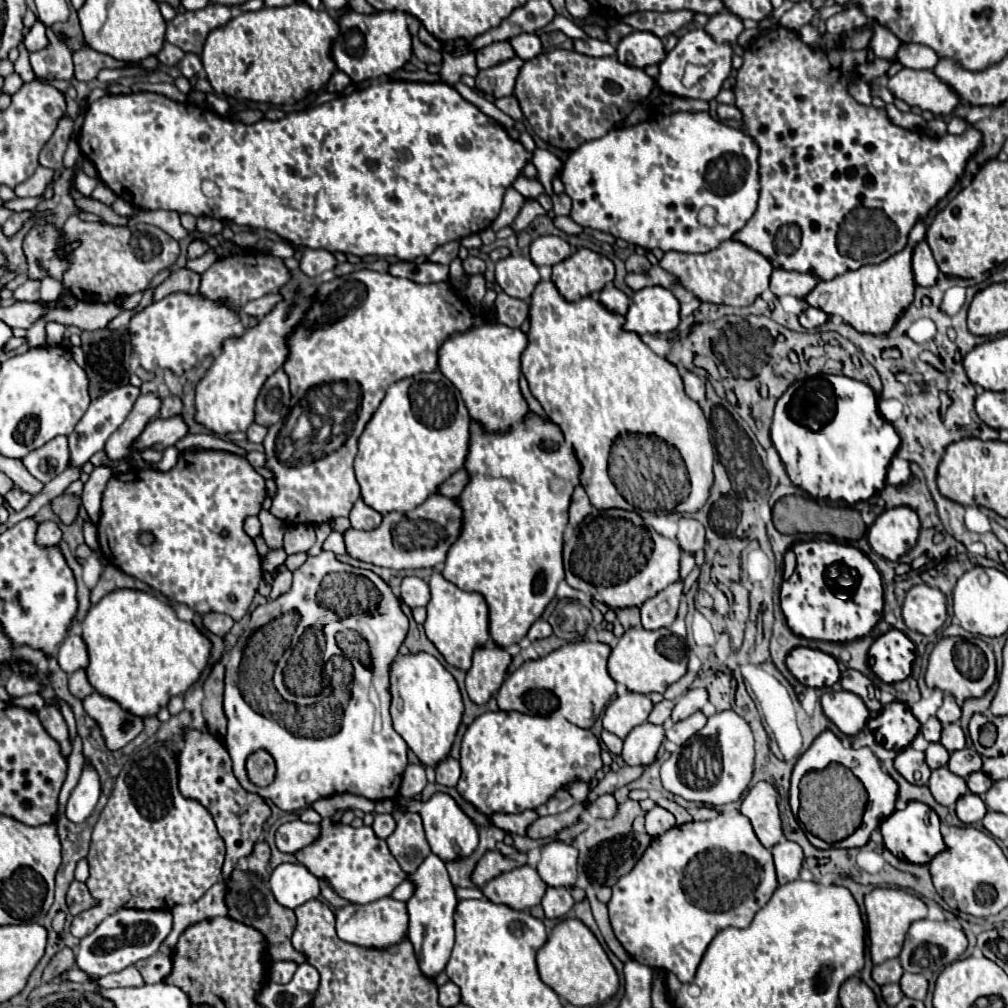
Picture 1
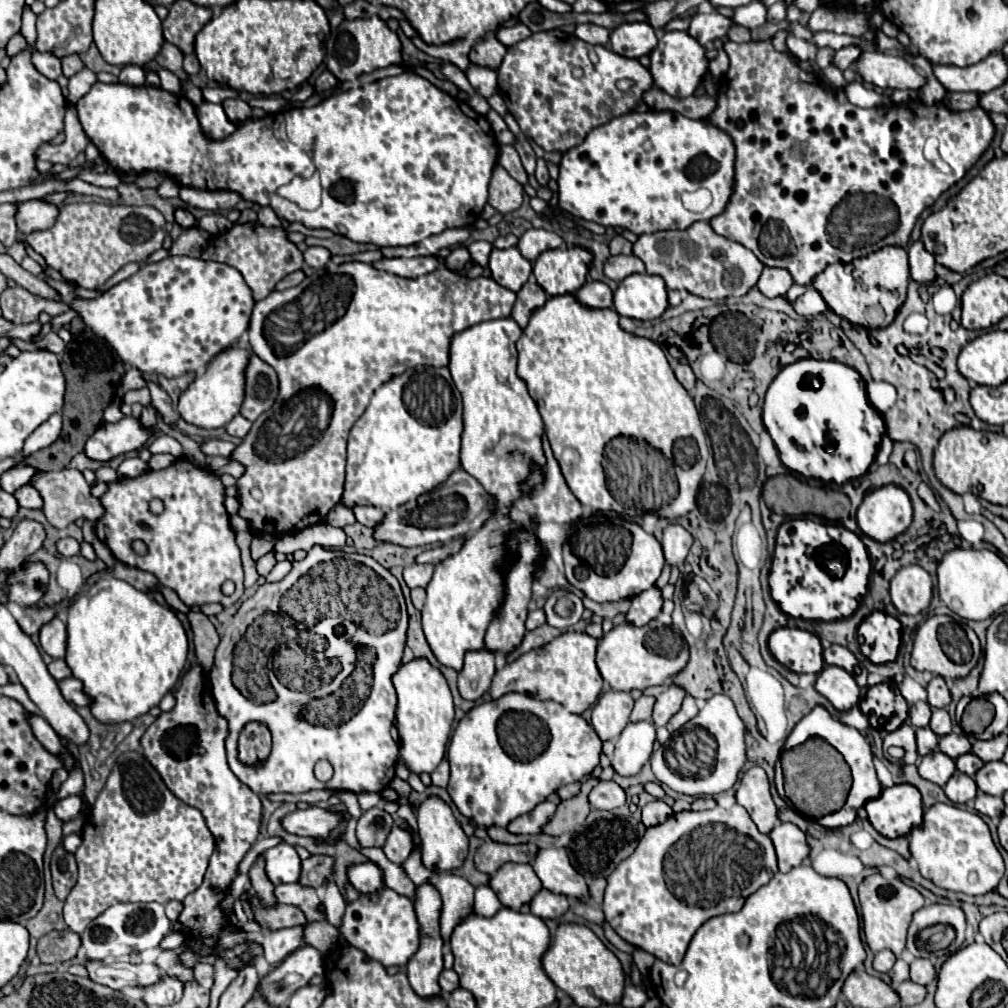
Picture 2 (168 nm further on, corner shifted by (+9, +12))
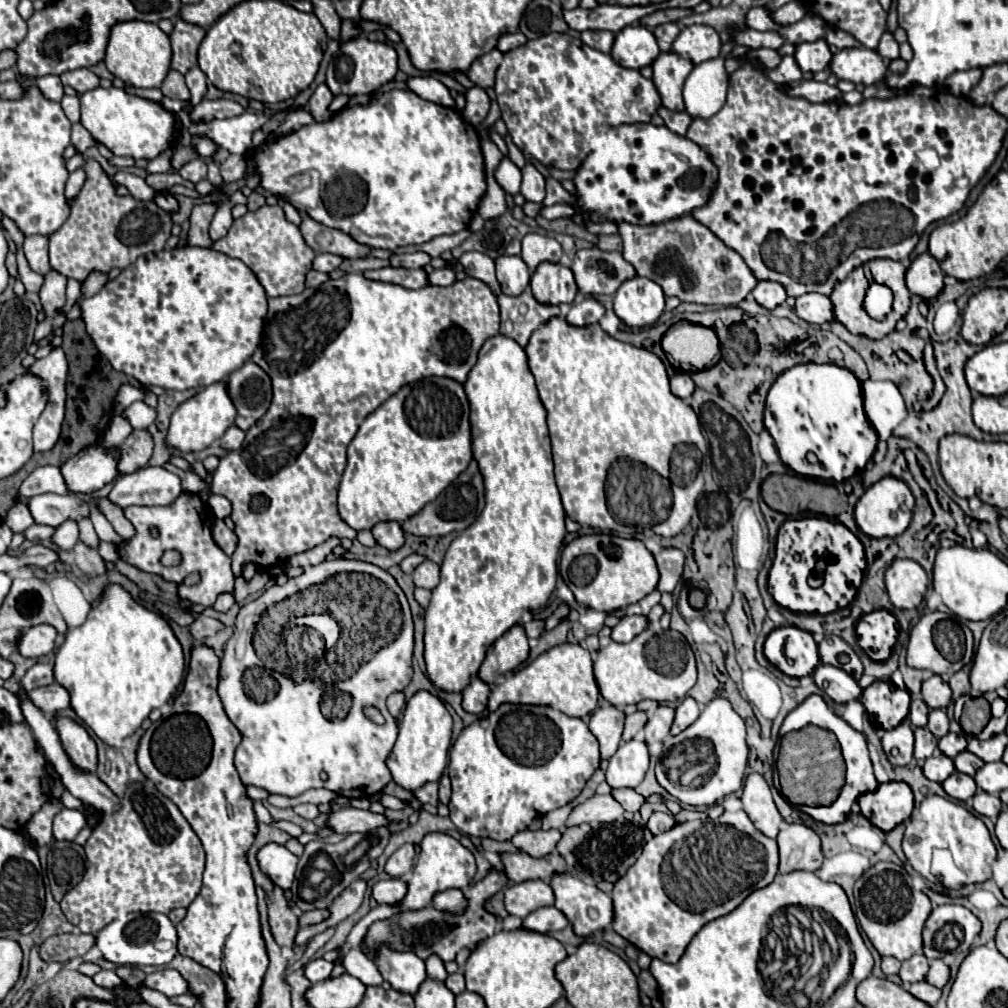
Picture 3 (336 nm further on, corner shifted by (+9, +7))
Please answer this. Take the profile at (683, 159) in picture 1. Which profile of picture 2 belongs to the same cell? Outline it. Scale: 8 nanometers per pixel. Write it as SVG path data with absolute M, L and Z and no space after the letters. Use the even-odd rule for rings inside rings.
M628 112L590 130L582 144L562 154L558 200L560 208L574 218L598 222L602 226L624 228L638 236L662 230L686 230L694 222L710 222L714 216L726 210L734 192L734 164L736 148L732 138L708 120L692 120L678 112ZM696 188L708 188L712 192L712 204L700 214L686 210L680 200L682 192Z

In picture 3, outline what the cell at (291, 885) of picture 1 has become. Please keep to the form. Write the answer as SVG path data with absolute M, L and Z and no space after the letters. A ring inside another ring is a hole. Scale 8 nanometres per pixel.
M266 843L256 853L260 871L280 889L290 889L296 875L298 857L290 853L284 845L278 843Z

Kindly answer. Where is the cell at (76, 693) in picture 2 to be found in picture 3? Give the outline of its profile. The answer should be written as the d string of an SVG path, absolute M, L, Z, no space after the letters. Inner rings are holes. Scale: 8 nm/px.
M58 683L36 687L36 689L28 691L26 695L42 713L56 713L70 705L70 695Z

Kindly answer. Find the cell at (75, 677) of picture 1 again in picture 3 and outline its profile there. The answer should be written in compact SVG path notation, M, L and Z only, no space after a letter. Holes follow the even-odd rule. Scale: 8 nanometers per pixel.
M36 663L34 667L30 667L26 671L26 675L22 677L20 685L22 689L30 691L30 689L36 689L36 687L42 687L42 685L50 685L54 681L54 675L52 675L52 663Z

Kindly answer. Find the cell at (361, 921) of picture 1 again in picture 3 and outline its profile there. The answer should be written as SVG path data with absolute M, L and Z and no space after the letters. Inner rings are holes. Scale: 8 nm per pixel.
M382 947L376 955L376 967L382 977L400 993L416 995L420 985L426 981L424 961L414 957L414 953L394 953Z

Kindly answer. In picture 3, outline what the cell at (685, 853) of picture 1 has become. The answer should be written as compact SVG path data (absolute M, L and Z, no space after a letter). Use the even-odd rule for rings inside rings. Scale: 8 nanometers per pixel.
M744 811L722 813L718 819L686 821L674 825L674 829L652 837L638 861L628 873L616 881L612 891L614 901L614 925L612 929L636 945L650 957L658 957L666 963L676 963L692 937L712 919L718 919L736 909L752 891L772 883L778 873L778 847L776 841L762 835Z

